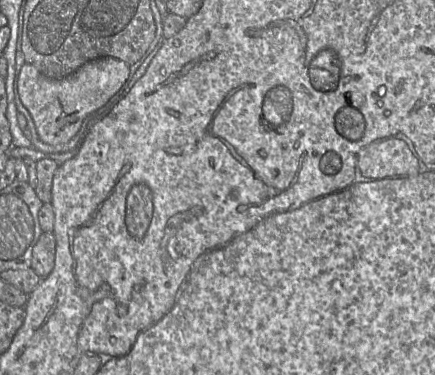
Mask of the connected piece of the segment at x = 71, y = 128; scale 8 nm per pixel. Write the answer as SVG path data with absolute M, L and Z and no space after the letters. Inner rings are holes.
M100 58L81 66L73 74L62 79L51 79L41 74L34 66L24 64L17 77L17 88L20 99L29 111L40 139L50 145L63 144L70 141L79 133L79 140L84 143L94 121L105 117L121 99L116 97L130 73L130 66L117 58Z

